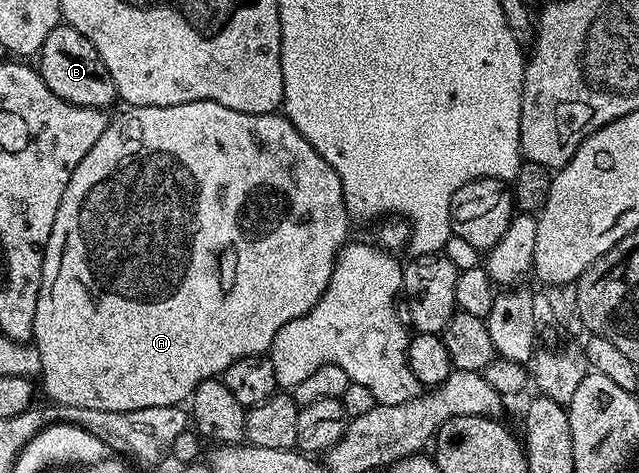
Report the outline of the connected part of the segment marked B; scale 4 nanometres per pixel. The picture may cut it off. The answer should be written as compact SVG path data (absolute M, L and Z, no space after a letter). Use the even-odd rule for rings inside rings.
M64 23L57 25L55 31L47 35L47 43L43 43L39 60L43 83L47 83L47 87L51 87L55 95L59 95L59 99L72 105L104 110L110 108L112 101L118 100L117 88L103 59L99 59L99 51L95 51L89 40L75 31L75 27Z

